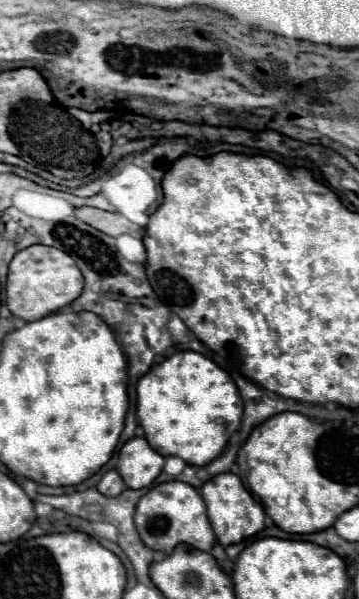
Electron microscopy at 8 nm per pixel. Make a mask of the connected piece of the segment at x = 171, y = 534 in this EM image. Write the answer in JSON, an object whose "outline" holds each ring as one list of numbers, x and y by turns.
{"outline":[[179,480,157,484,139,500,135,512,135,526,139,530,141,540,149,548,161,550,165,554,169,554,181,542,187,542,197,550,205,550,205,552,209,552,215,544,215,532,209,524,203,498,191,484]]}

